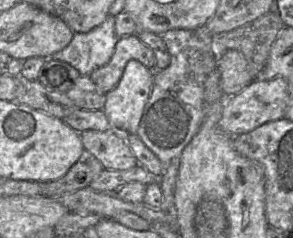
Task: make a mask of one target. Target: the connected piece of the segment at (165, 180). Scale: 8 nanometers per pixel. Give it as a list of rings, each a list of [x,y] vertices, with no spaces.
[[[206,25],[191,30],[169,30],[161,37],[169,52],[170,63],[167,68],[154,71],[151,94],[136,135],[162,165],[158,184],[163,195],[163,208],[159,209],[174,212],[174,190],[181,153],[200,128],[204,117],[204,84],[216,68],[216,61],[211,48],[213,36]]]

